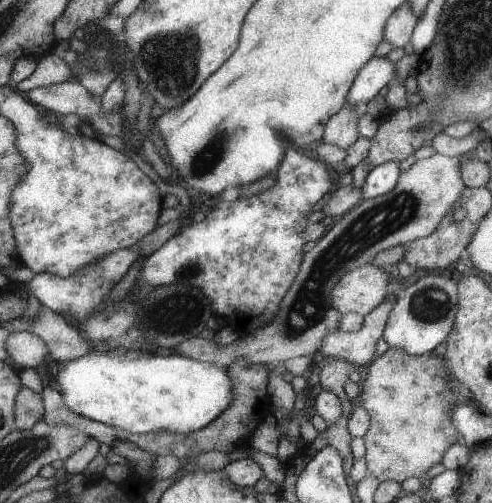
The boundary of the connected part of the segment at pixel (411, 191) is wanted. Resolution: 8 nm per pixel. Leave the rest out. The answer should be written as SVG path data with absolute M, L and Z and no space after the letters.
M434 153L418 159L406 170L399 172L392 190L374 198L360 200L340 220L327 227L318 242L303 254L298 276L287 290L272 322L233 340L227 346L218 346L213 340L195 336L174 346L175 354L202 362L216 362L216 366L226 367L238 360L270 366L275 362L304 355L317 357L324 338L334 330L338 331L338 320L342 314L329 306L328 297L338 279L356 267L367 265L383 250L428 236L459 200L464 187L460 157L450 158Z

